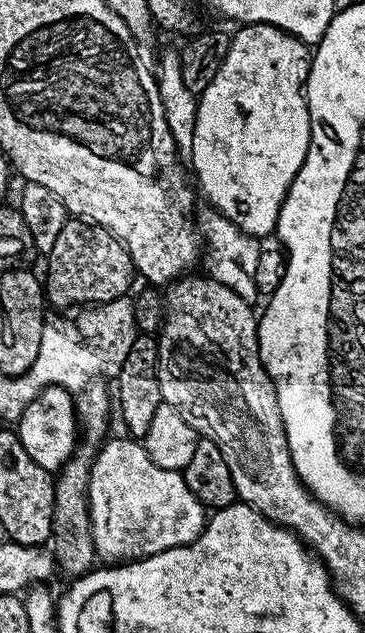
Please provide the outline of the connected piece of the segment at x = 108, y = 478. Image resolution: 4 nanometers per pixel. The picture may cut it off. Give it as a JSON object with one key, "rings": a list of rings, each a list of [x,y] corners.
{"rings":[[[135,438],[111,440],[100,447],[95,455],[89,478],[87,501],[91,515],[91,533],[95,551],[107,562],[130,562],[144,560],[153,554],[161,554],[170,548],[192,544],[205,527],[203,504],[185,486],[182,472],[159,468],[153,458],[143,449],[142,443]]]}

